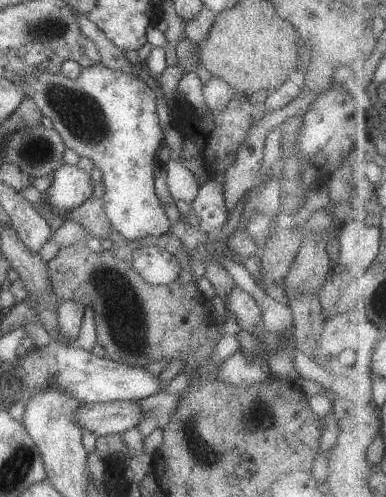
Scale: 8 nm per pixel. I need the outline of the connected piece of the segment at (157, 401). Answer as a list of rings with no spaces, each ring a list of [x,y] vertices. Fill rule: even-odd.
[[[161,390],[135,401],[142,412],[137,426],[143,437],[167,422],[181,395],[166,394],[164,390]]]

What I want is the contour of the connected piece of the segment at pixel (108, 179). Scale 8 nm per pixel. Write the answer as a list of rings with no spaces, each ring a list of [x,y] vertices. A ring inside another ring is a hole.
[[[100,62],[81,69],[79,76],[71,80],[61,73],[37,73],[25,75],[14,82],[15,86],[39,107],[43,115],[52,122],[66,148],[77,156],[89,158],[101,170],[104,194],[104,213],[112,230],[127,241],[143,237],[158,237],[169,232],[170,224],[160,198],[153,189],[153,166],[158,166],[157,152],[163,141],[159,120],[155,113],[153,86],[147,86],[139,78],[124,72],[112,71]]]

